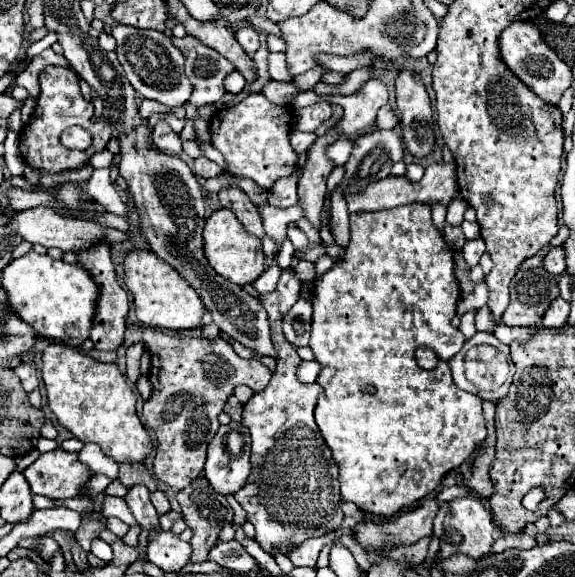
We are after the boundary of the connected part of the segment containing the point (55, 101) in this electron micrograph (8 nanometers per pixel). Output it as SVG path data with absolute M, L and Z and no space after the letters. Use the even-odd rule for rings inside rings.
M54 65L46 67L40 73L40 95L38 95L34 113L30 121L22 125L22 131L20 131L20 155L24 163L46 173L60 173L60 171L72 171L72 169L84 167L94 153L106 149L112 137L108 119L104 117L100 117L98 121L92 121L92 119L94 119L94 107L86 103L80 93L78 75L66 67L54 67ZM70 125L80 125L90 131L92 145L86 151L70 151L64 145L60 145L60 133Z

